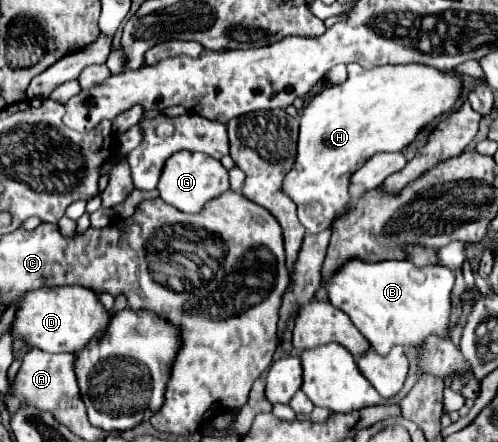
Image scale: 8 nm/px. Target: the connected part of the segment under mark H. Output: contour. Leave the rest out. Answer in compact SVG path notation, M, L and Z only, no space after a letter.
M387 64L387 66L349 66L349 76L343 84L327 86L319 92L301 112L299 144L293 170L283 180L283 192L295 202L299 222L311 232L317 234L325 230L333 216L343 212L349 204L349 180L355 170L359 170L373 154L381 150L403 150L407 148L417 134L429 126L441 114L453 112L455 102L463 92L463 78L457 72L441 72L427 64Z

